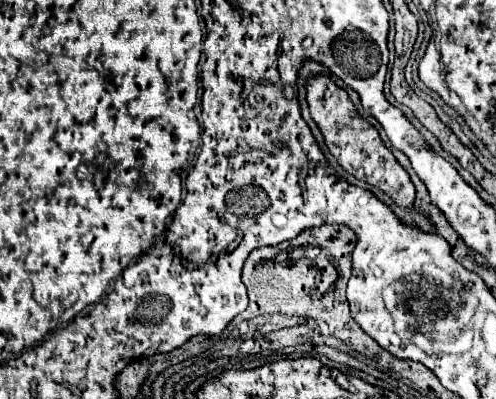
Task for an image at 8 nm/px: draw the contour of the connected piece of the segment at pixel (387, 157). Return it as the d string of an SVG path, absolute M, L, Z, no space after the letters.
M325 75L309 77L305 83L305 89L307 89L307 103L311 109L311 117L319 125L329 151L341 163L341 167L347 173L351 173L353 177L385 191L391 199L395 199L397 205L409 207L415 201L415 187L413 187L407 171L399 165L399 161L393 157L393 153L385 147L377 129L369 127L369 123L359 117L347 91L337 87Z

